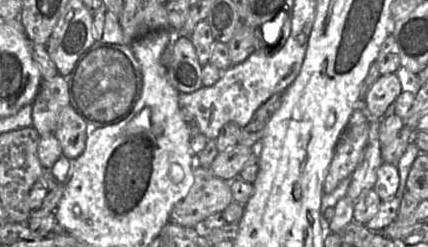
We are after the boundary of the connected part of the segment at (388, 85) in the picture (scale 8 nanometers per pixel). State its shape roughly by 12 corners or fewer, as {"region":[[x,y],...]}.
{"region":[[396,73],[380,75],[366,91],[364,110],[382,119],[396,101]]}

